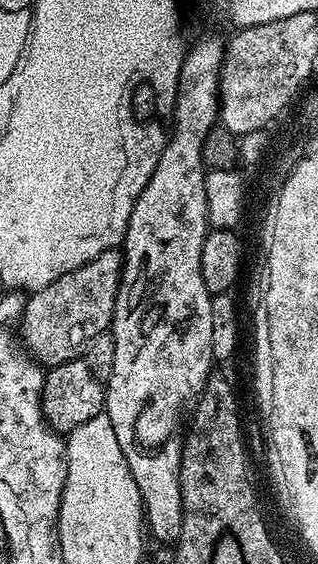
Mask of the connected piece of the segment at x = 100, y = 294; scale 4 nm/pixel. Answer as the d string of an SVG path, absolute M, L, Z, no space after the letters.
M117 248L99 254L96 260L87 262L51 282L43 290L32 293L25 301L25 309L19 321L19 339L26 352L46 369L59 366L63 362L71 362L84 357L87 342L95 338L95 334L110 331L115 310L115 298L121 285L121 266L123 256Z

